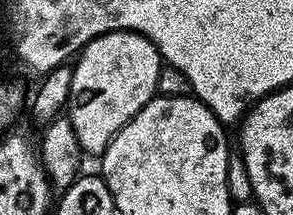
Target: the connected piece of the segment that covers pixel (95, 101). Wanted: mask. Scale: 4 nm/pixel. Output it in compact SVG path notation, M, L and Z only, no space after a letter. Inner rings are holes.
M109 31L96 37L89 45L82 48L73 64L72 85L70 86L70 102L68 118L78 138L78 146L83 152L91 151L94 157L101 156L106 146L114 140L114 135L126 122L134 116L150 99L159 94L158 82L164 68L162 54L156 49L148 37L136 31Z

